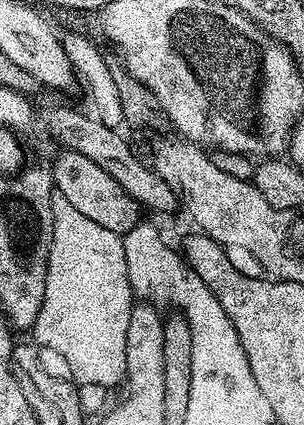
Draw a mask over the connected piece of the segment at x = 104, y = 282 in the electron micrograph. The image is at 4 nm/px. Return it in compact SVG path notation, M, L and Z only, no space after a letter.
M56 194L52 198L54 229L48 258L48 278L44 282L44 302L32 329L33 343L39 349L55 352L70 367L69 375L79 385L95 384L98 388L121 385L125 374L125 339L128 318L136 305L134 291L128 282L128 270L124 262L122 236L106 230L97 222L80 214L67 198Z

